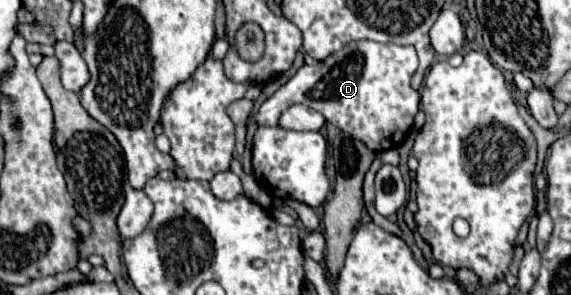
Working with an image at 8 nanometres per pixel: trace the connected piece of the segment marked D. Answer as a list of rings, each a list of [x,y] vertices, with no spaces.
[[[370,40],[350,42],[344,50],[328,56],[324,62],[302,66],[260,106],[256,120],[260,126],[276,126],[284,110],[294,104],[306,104],[342,132],[362,140],[374,152],[398,148],[420,108],[420,94],[410,86],[416,68],[418,56],[412,46]]]

